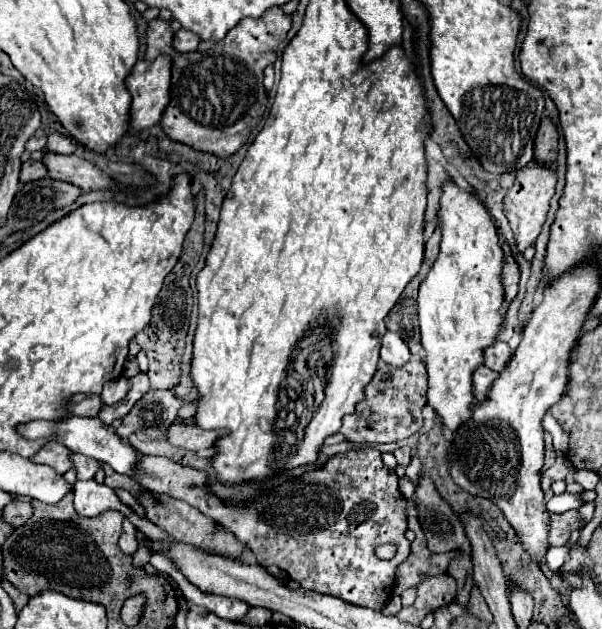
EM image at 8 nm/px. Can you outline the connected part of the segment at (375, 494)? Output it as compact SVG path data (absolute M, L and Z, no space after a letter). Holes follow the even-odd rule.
M353 448L347 454L333 456L323 468L311 470L295 480L265 480L265 482L251 482L245 488L245 508L227 508L223 506L207 488L205 480L207 474L181 466L177 462L171 462L169 458L161 456L141 456L141 462L137 462L137 474L131 478L143 486L149 492L169 494L173 498L179 498L197 510L201 510L205 516L213 518L217 524L225 526L229 532L233 532L243 544L247 544L253 554L257 556L257 562L267 566L279 566L285 570L291 580L295 580L305 590L317 590L321 594L331 594L337 598L343 598L349 604L365 606L371 610L383 610L385 602L389 600L393 586L395 586L395 572L401 562L407 560L411 552L411 544L405 538L407 530L407 514L405 514L405 496L399 492L399 478L395 470L389 470L383 460L381 452L375 448ZM383 544L393 544L397 548L397 554L391 560L381 560L375 556L375 548Z

